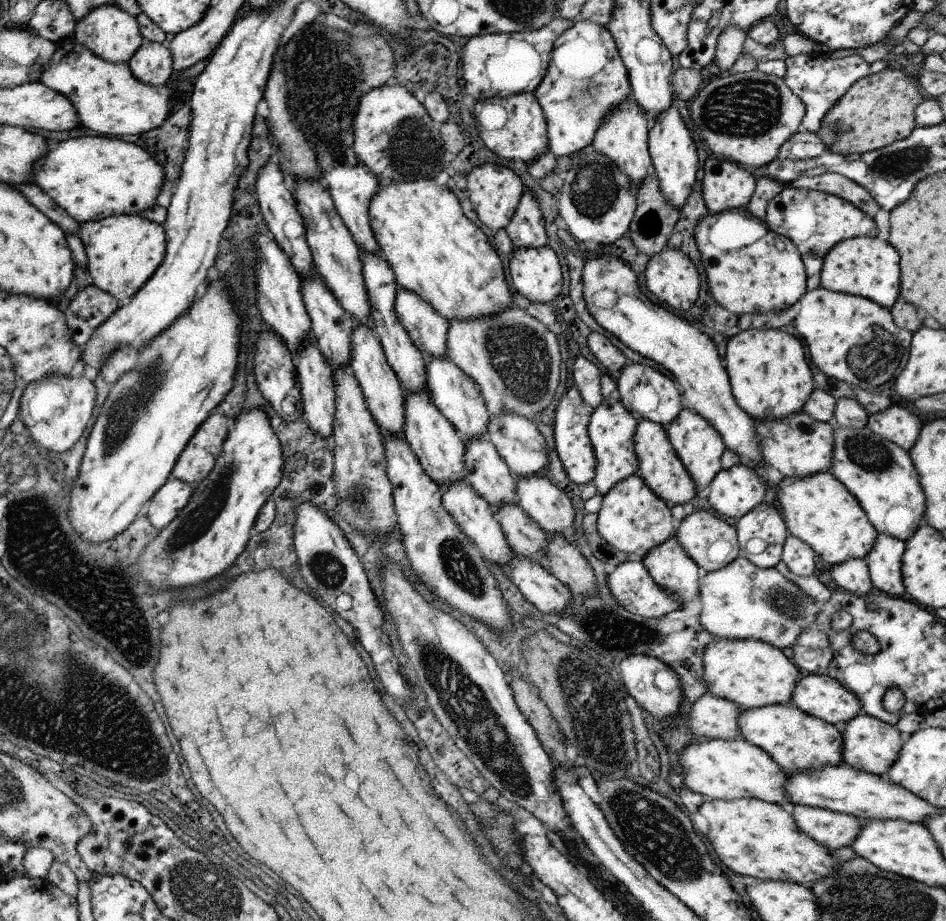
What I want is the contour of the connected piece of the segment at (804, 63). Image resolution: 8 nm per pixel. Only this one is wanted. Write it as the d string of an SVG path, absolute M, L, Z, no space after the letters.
M810 54L795 55L786 58L784 76L788 88L800 97L805 104L805 115L801 130L817 133L826 113L846 94L846 91L857 81L870 75L870 64L860 54L850 54L844 58L822 58Z

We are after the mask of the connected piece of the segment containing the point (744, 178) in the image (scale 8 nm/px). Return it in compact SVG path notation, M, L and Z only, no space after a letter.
M712 155L703 167L705 173L700 177L703 199L710 214L746 208L757 183L748 170L738 163Z

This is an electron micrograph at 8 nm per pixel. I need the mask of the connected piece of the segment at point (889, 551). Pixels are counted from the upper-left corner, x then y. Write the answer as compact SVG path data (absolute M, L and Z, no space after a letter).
M878 533L865 561L873 586L893 597L906 597L901 573L905 542L889 534Z

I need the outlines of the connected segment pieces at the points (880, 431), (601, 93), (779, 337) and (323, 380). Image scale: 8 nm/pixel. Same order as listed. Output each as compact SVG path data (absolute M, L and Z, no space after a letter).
M894 398L888 408L869 415L867 425L877 435L909 452L919 438L923 424L916 414L905 408L902 401Z
M580 20L563 32L554 43L550 60L543 79L533 93L545 114L549 150L555 157L568 156L591 144L605 116L614 111L620 102L630 98L630 79L611 32L591 20Z
M741 330L728 341L724 358L738 406L756 421L783 419L802 411L808 395L815 388L800 340L784 330Z
M312 336L294 354L296 354L294 361L299 373L299 383L302 385L303 419L306 420L308 426L315 433L318 433L318 436L321 436L323 439L325 437L330 438L334 435L335 406L338 402L333 368L319 351L318 344L316 344L316 340Z

